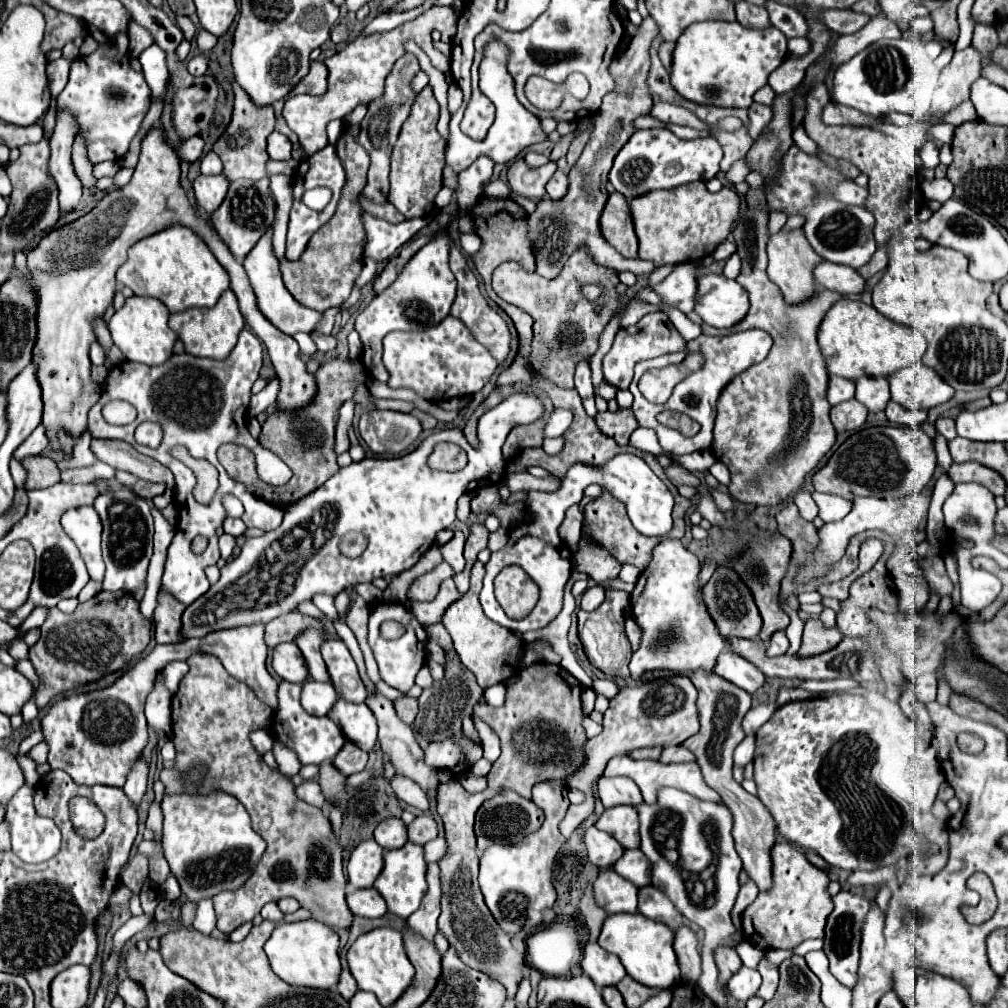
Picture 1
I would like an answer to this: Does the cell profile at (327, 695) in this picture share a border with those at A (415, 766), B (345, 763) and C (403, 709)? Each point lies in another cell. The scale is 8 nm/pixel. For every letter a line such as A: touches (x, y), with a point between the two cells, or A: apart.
A: apart
B: apart
C: apart

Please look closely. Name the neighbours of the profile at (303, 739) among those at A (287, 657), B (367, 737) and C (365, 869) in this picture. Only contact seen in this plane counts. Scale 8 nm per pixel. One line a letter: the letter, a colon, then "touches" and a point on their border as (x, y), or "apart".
A: touches (292, 682)
B: touches (337, 726)
C: apart

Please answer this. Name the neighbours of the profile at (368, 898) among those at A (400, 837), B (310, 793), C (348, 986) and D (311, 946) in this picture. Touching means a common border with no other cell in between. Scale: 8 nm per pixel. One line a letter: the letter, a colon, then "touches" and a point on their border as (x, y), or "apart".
A: apart
B: apart
C: apart
D: apart

